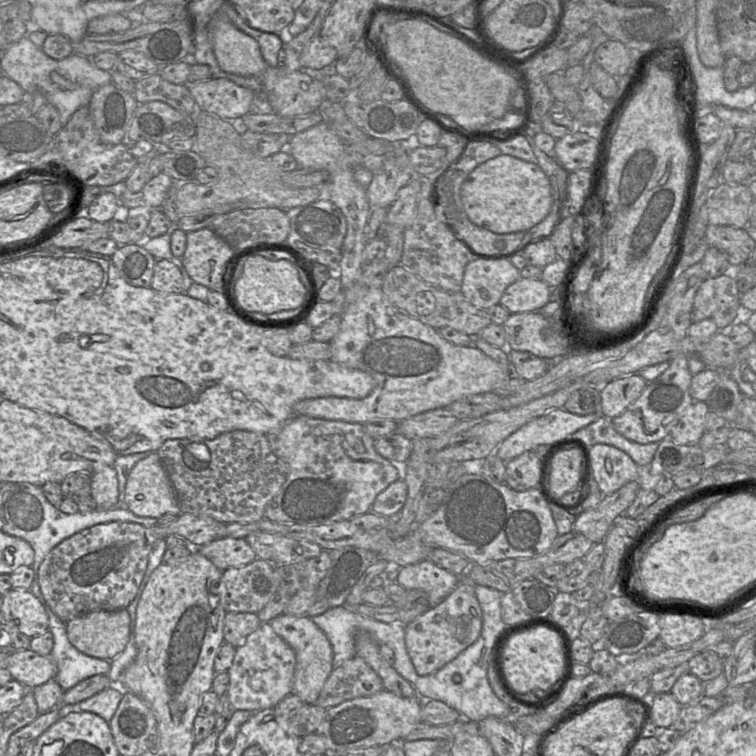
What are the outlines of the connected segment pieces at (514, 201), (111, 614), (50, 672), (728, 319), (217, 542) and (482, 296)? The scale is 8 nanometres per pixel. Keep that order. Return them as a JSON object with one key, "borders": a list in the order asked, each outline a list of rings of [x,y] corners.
{"borders":[[[[507,154],[477,166],[463,182],[460,197],[469,220],[497,234],[531,229],[549,214],[552,206],[550,181],[542,169]]],[[[126,609],[92,611],[68,621],[66,631],[80,652],[111,661],[128,643],[131,618]]],[[[26,649],[9,654],[6,669],[13,680],[22,683],[26,688],[34,688],[51,679],[55,679],[57,666],[50,655],[39,655]]],[[[730,276],[708,278],[698,288],[693,302],[692,322],[712,319],[719,330],[730,327],[740,306],[737,282]]],[[[218,538],[194,550],[204,555],[221,571],[245,566],[257,559],[245,538]]],[[[476,258],[465,267],[461,293],[475,307],[486,310],[499,304],[506,288],[520,277],[520,270],[511,263],[509,258]]]]}

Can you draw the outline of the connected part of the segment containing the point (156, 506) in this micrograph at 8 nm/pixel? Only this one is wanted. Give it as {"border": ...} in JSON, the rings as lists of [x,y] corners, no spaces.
{"border":[[[157,452],[134,465],[121,505],[140,517],[157,519],[164,514],[181,514],[176,492]]]}

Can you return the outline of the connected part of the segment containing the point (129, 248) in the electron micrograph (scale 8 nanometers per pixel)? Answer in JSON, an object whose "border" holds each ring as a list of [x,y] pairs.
{"border":[[[142,242],[119,245],[111,258],[128,283],[137,287],[151,285],[156,258],[143,247]]]}

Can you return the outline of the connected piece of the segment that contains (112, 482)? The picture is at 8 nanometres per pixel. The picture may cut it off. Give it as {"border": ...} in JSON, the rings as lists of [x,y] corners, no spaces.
{"border":[[[112,466],[91,474],[90,496],[100,510],[109,510],[120,505],[117,472]]]}

